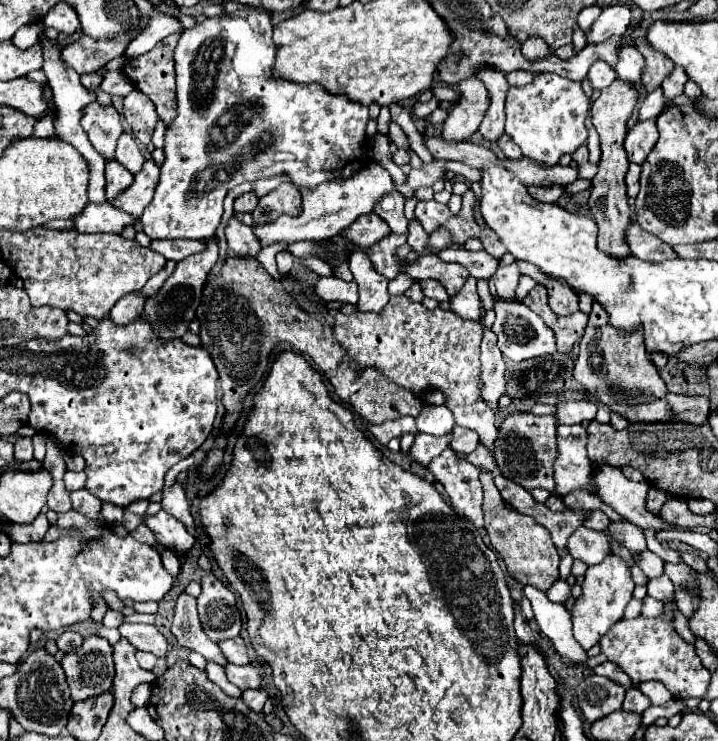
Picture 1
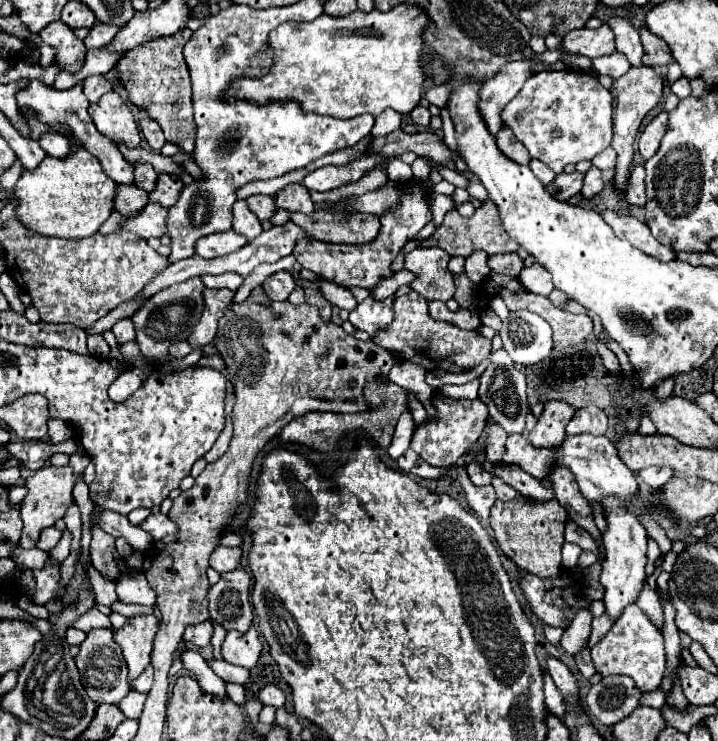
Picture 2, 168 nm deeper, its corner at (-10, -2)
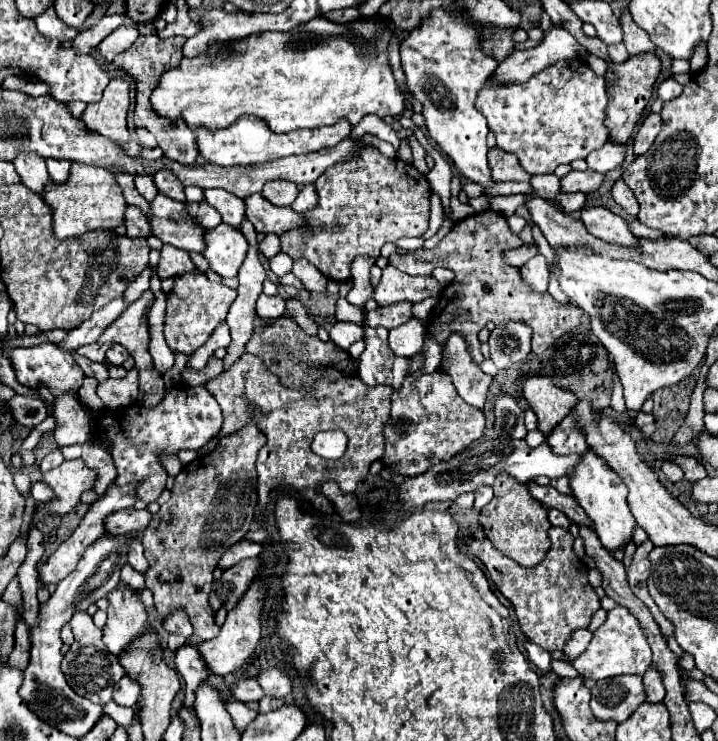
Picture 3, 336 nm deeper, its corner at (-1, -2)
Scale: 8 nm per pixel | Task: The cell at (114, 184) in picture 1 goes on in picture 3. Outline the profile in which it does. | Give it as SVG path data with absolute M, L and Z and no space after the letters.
M129 207L129 211L125 211L125 227L127 227L127 237L149 237L151 235L149 219L141 215L137 207Z

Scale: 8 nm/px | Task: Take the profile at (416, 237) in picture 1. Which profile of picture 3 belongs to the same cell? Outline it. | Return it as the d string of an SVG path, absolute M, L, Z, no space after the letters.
M389 265L383 269L383 277L373 293L373 299L379 307L387 307L399 301L417 303L431 295L437 297L441 289L443 285L439 285L433 277L411 277Z

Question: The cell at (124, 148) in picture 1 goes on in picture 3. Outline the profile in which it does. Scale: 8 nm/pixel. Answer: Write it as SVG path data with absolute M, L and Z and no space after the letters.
M135 175L135 187L147 201L153 201L157 195L157 187L153 183L153 177L149 175Z

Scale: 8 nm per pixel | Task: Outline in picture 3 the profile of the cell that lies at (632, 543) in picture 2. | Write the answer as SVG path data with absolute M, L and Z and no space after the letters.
M585 451L579 463L567 473L567 477L569 477L569 487L573 497L589 515L589 519L595 523L595 531L601 545L607 551L615 551L627 545L627 541L633 537L633 529L637 523L633 521L633 515L627 507L627 487L619 479L619 475L601 457L597 457L597 453Z

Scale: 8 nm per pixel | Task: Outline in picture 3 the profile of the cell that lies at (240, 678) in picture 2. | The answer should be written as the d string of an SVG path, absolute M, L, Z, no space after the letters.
M191 645L179 647L179 651L175 651L175 669L185 679L184 704L194 708L195 687L209 677L209 671L205 671L205 663L199 651Z

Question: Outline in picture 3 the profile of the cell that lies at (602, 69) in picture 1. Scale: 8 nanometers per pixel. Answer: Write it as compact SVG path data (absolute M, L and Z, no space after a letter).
M615 43L615 45L609 45L609 57L615 63L625 63L629 59L629 53L623 43Z

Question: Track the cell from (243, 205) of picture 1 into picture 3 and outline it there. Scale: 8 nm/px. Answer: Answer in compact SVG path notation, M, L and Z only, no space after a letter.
M251 195L249 199L245 199L245 207L245 213L257 233L283 235L285 231L305 225L299 213L289 207L277 207L269 203L263 195Z

